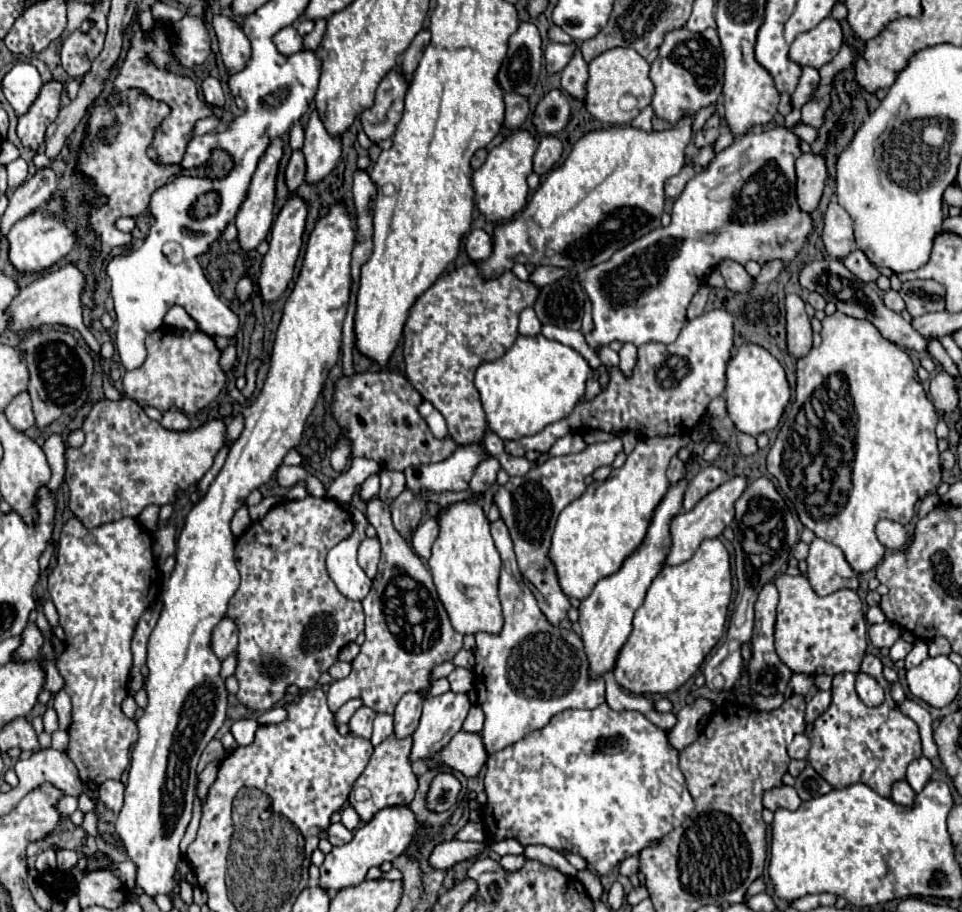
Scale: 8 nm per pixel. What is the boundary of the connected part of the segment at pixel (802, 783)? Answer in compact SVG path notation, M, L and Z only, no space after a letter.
M807 765L801 771L801 775L797 777L795 789L797 789L801 801L809 801L809 799L815 799L815 797L821 797L821 795L829 793L833 787L811 765Z

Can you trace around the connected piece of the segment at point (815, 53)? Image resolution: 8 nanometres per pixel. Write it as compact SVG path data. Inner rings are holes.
M827 17L815 29L801 33L793 41L789 57L797 61L801 67L811 65L819 69L839 53L841 45L843 45L841 23L835 21L833 17Z

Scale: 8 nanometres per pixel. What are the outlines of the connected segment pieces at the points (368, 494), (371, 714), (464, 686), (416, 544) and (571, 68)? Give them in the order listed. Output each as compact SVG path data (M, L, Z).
M375 473L375 475L371 475L363 485L361 485L361 489L359 489L359 495L361 495L361 499L363 501L369 501L373 495L377 495L379 493L379 473Z
M359 707L355 711L355 715L349 721L349 731L357 737L371 737L371 727L373 727L373 719L375 719L375 711L371 711L371 707Z
M455 667L447 679L451 683L451 691L455 693L467 693L473 689L473 673L469 669Z
M427 519L423 521L411 535L411 543L413 543L413 549L415 553L421 557L421 559L429 559L431 557L431 545L433 541L437 539L437 533L439 533L439 525L435 519Z
M577 51L575 57L569 61L569 65L561 73L561 87L569 97L583 101L585 95L587 95L587 89L585 89L587 79L589 79L587 63L583 61L581 51Z

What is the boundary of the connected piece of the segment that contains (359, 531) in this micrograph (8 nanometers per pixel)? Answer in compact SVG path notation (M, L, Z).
M353 509L351 515L355 531L349 539L341 541L327 553L327 571L345 597L363 601L371 589L371 579L367 579L365 571L357 563L357 547L365 539L367 517L357 509Z

